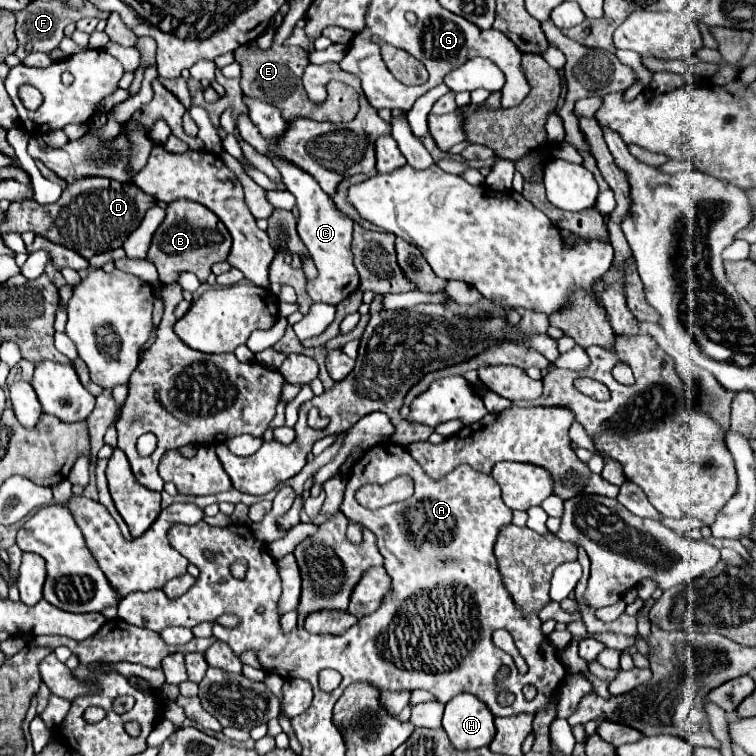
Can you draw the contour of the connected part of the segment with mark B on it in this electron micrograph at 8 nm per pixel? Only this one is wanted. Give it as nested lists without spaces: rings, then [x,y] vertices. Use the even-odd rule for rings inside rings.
[[[174,200],[166,206],[166,218],[154,232],[152,246],[148,250],[148,260],[158,268],[162,284],[176,282],[178,272],[182,270],[194,272],[198,280],[204,284],[212,272],[212,264],[228,258],[230,246],[232,238],[214,212],[190,200]]]

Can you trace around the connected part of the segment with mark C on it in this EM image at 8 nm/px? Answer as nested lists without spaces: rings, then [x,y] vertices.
[[[270,156],[272,162],[276,164],[276,168],[282,174],[284,184],[288,186],[288,190],[296,196],[296,204],[300,210],[298,216],[298,236],[302,238],[310,258],[316,264],[316,278],[314,280],[306,280],[306,294],[314,300],[314,302],[328,302],[328,304],[340,304],[348,294],[352,294],[358,288],[358,274],[352,262],[352,252],[350,252],[350,240],[352,240],[352,220],[344,218],[338,214],[338,210],[334,208],[330,196],[326,196],[318,182],[310,176],[304,174],[302,170],[296,170],[296,166],[292,166],[290,162],[284,162],[282,158]]]

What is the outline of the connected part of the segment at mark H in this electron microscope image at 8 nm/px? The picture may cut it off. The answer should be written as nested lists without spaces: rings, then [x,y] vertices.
[[[468,692],[454,696],[446,704],[442,726],[458,750],[488,746],[496,734],[488,706]]]

